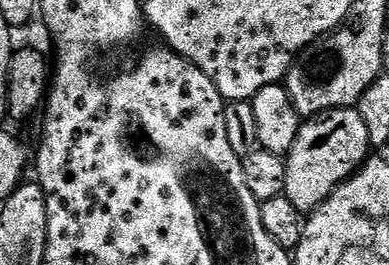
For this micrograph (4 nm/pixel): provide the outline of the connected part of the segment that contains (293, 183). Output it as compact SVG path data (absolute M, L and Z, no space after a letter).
M358 109L333 110L322 116L312 117L304 121L299 127L299 135L293 144L290 154L286 155L287 171L285 172L284 194L298 210L314 212L319 205L326 200L341 183L347 181L356 170L360 169L368 161L367 149L373 143L373 135L367 126L367 122L359 114Z

